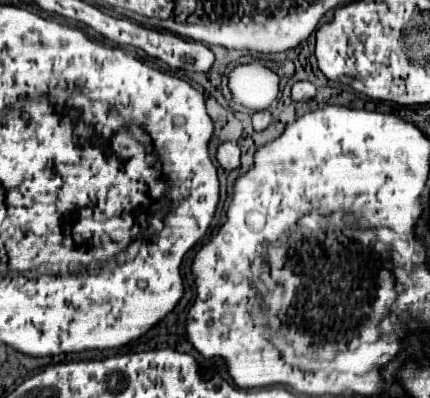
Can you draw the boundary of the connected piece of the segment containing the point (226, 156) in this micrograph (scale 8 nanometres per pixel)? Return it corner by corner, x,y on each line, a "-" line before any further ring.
221,143
217,149
217,161
225,171
233,171
239,167
239,145
237,143

